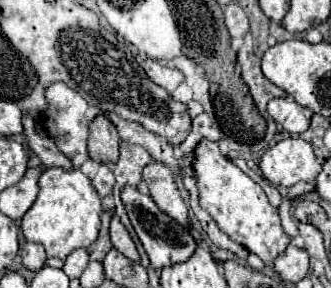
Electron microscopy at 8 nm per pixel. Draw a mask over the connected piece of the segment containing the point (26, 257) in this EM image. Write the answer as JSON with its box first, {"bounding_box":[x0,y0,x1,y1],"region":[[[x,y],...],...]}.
{"bounding_box":[21,242,45,272],"region":[[[27,242],[23,248],[21,248],[21,260],[25,264],[25,268],[37,272],[45,266],[45,248],[41,244],[33,244],[33,242]]]}

